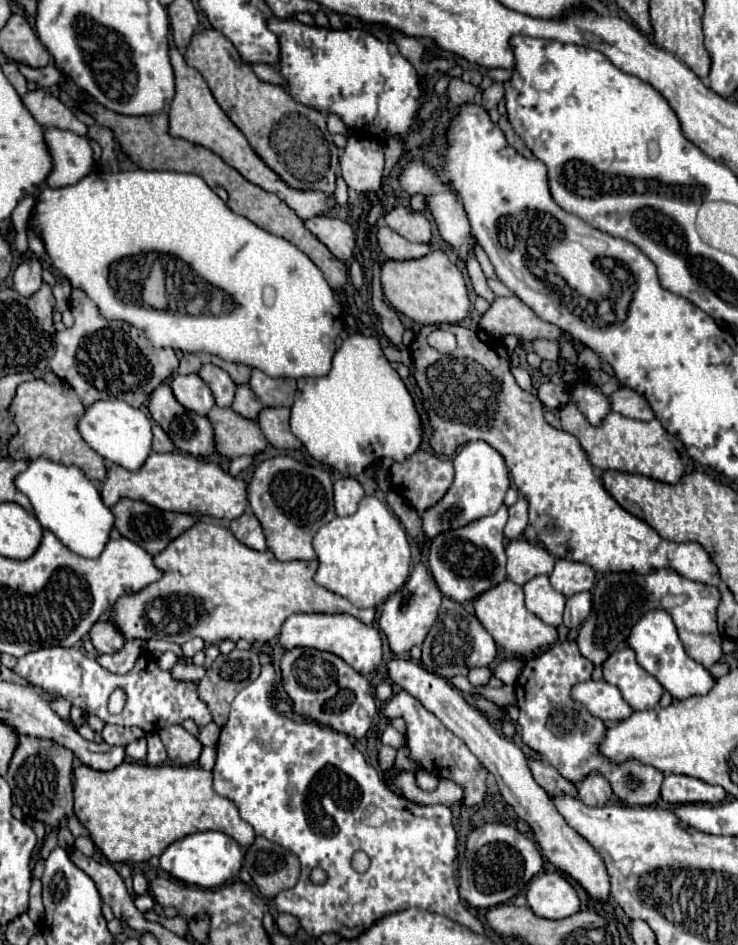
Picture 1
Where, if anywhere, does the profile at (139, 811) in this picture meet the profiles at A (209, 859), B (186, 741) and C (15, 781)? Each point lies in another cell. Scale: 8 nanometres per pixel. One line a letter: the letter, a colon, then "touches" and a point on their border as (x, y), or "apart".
A: touches (205, 831)
B: touches (182, 765)
C: touches (73, 807)

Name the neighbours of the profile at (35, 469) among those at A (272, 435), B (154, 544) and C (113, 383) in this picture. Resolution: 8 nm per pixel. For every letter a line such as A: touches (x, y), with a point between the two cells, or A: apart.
A: apart
B: touches (113, 517)
C: apart

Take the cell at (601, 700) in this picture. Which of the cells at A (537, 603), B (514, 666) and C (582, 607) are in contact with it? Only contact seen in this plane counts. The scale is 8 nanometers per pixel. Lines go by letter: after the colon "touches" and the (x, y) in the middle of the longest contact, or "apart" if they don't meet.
A: apart
B: apart
C: apart

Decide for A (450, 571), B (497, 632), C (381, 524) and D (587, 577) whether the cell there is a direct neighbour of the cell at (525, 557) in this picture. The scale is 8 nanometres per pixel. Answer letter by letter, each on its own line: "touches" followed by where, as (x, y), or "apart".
A: touches (506, 559)
B: touches (515, 582)
C: apart
D: touches (553, 566)

